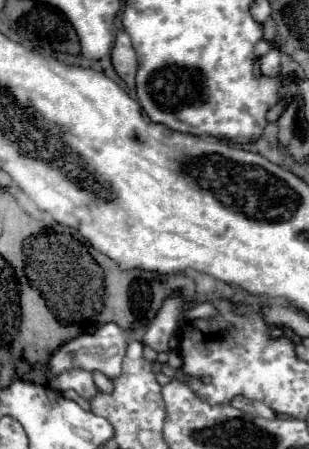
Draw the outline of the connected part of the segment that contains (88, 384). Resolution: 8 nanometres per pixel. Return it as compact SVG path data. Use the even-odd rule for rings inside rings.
M69 371L69 375L59 375L57 379L51 379L49 385L57 391L73 389L87 401L91 401L97 395L97 387L95 387L89 371Z

